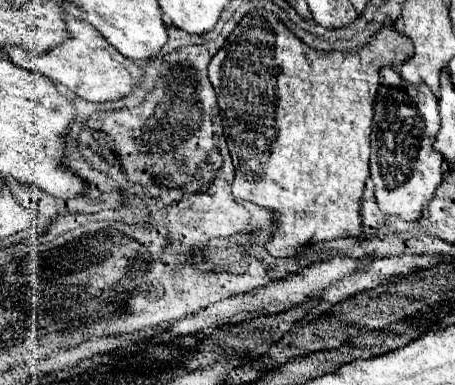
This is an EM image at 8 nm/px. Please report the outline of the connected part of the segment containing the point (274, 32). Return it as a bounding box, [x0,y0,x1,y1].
[208,8,412,256]

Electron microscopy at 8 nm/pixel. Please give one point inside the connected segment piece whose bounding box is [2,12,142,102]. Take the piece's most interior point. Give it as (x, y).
(85, 63)

